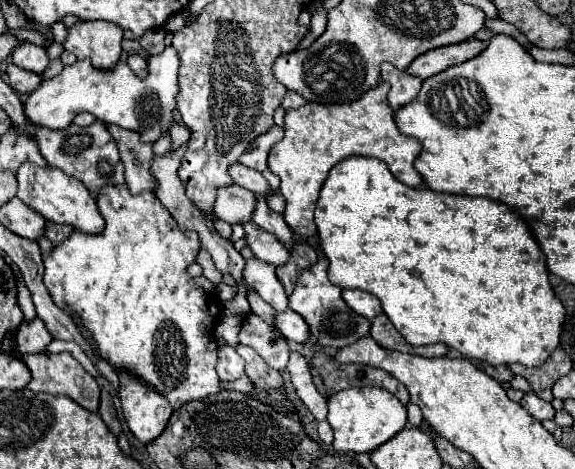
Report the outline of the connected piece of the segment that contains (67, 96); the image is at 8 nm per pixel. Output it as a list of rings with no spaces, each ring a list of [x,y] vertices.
[[[171,45],[165,47],[163,53],[147,57],[147,77],[143,79],[137,77],[125,61],[117,61],[113,69],[103,71],[95,69],[89,59],[81,59],[73,65],[67,65],[57,77],[41,81],[41,85],[29,95],[29,101],[25,103],[25,115],[35,125],[65,129],[81,111],[89,111],[95,117],[99,113],[101,121],[135,131],[145,143],[155,143],[161,135],[169,133],[171,125],[175,123],[173,113],[177,109],[175,97],[179,65],[181,61]]]

